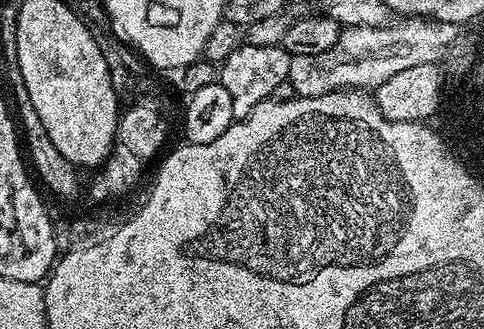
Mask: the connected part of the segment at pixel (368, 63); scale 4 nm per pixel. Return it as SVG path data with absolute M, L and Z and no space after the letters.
M406 19L403 24L390 24L379 28L368 28L367 25L348 26L342 29L331 49L315 56L291 56L291 68L288 69L288 85L298 97L326 95L337 89L373 90L389 80L394 74L420 64L435 64L445 56L445 48L457 38L461 28L458 23L441 22L433 19Z

